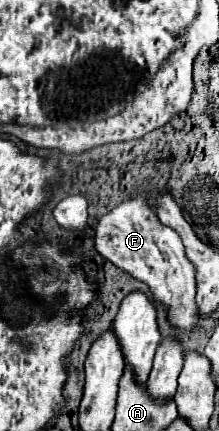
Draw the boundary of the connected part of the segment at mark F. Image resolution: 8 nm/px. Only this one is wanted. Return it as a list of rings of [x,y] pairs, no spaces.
[[[144,192],[128,202],[122,202],[100,218],[96,226],[96,250],[118,268],[146,282],[154,294],[154,300],[170,308],[168,318],[172,324],[190,330],[192,324],[198,322],[198,306],[194,302],[194,266],[184,256],[180,236],[172,228],[160,224],[156,212],[146,204]]]

